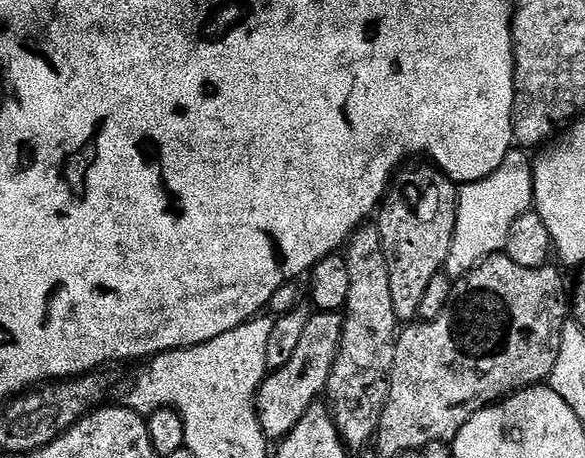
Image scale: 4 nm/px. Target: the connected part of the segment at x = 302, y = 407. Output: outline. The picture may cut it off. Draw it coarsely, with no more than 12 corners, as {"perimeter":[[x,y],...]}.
{"perimeter":[[314,312],[291,363],[255,398],[259,427],[280,442],[328,390],[344,322]]}

